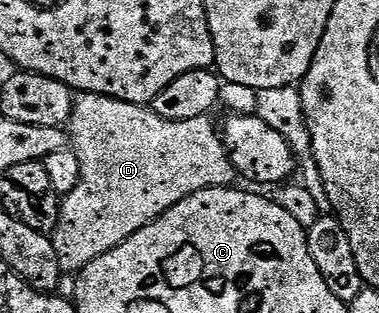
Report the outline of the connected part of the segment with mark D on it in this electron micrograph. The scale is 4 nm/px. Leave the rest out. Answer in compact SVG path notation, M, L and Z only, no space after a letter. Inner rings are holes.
M80 93L75 98L72 107L72 119L70 122L70 145L74 150L75 156L80 158L80 180L73 184L72 190L66 194L60 205L60 217L56 221L56 228L51 234L54 243L54 251L58 255L63 272L72 275L79 274L85 265L90 264L94 259L106 255L114 247L118 247L130 235L134 235L142 227L149 225L151 221L156 221L167 209L174 207L182 199L194 195L203 189L218 189L228 187L237 180L238 174L236 168L232 165L232 158L222 140L221 134L212 126L211 116L205 115L198 119L186 119L185 121L167 121L158 114L153 113L151 108L135 105L129 101L120 101L117 97L104 97L100 93Z

